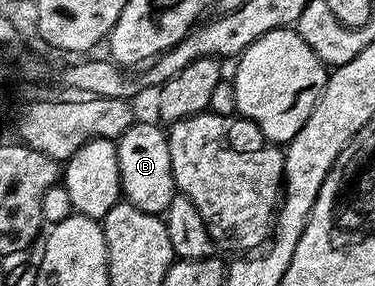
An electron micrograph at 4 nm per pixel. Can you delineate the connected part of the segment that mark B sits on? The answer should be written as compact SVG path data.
M141 120L134 123L116 140L117 158L124 200L130 205L139 207L139 211L164 215L171 207L173 198L178 196L179 190L171 171L169 138L166 130L160 124L157 125Z

